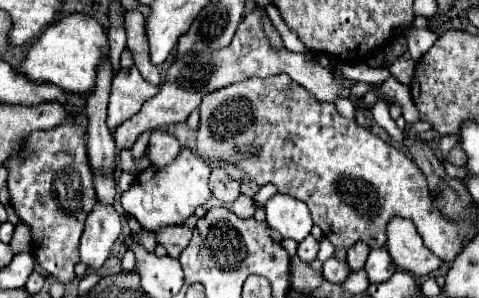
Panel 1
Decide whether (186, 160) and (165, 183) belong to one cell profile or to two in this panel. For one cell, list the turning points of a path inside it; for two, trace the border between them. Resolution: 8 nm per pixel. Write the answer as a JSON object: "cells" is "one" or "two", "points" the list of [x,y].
{"cells":"one","points":[[176,172]]}

